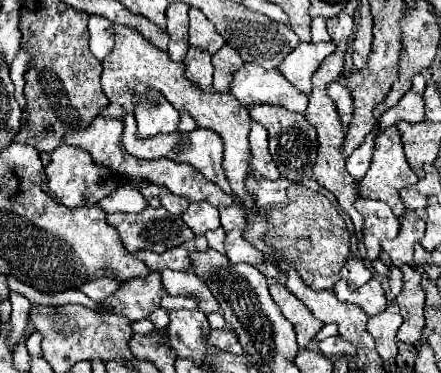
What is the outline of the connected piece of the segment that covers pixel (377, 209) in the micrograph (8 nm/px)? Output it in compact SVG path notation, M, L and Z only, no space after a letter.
M357 198L355 208L365 218L365 224L363 224L365 254L369 260L375 260L379 258L381 242L387 238L395 238L399 234L399 218L393 216L387 204L367 200L367 198Z

